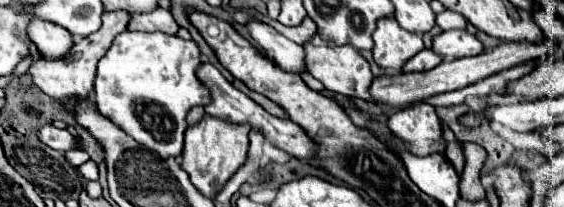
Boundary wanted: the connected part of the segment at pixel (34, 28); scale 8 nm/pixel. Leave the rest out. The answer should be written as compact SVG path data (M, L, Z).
M34 18L28 24L26 32L30 34L30 40L38 46L38 50L44 58L60 58L74 44L72 34L66 28L62 28L54 22L48 22L48 20Z

